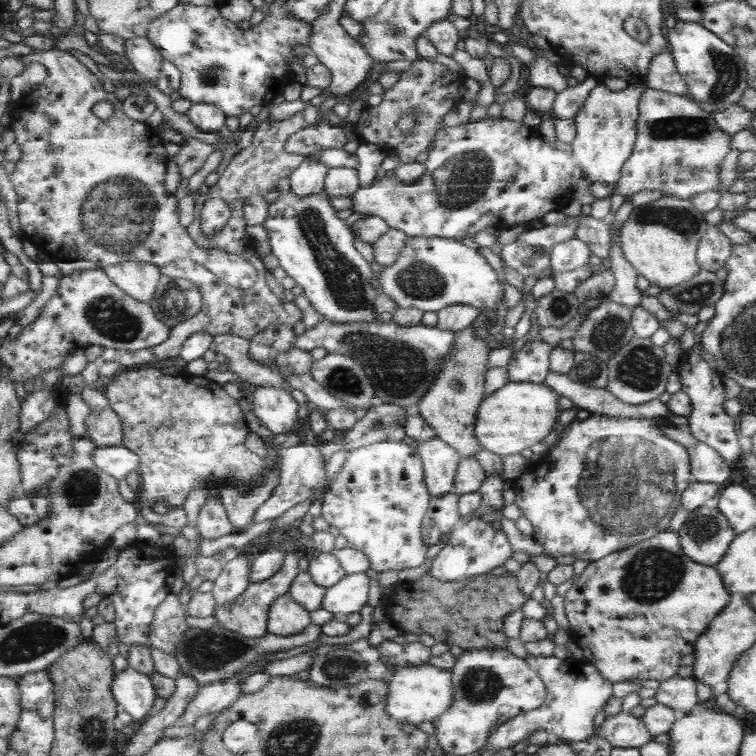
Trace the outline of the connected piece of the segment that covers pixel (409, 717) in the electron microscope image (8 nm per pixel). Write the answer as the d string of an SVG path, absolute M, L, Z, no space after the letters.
M429 664L408 665L395 669L393 674L385 678L390 684L386 711L397 721L409 722L413 725L422 722L435 722L450 710L454 703L454 681L452 671Z

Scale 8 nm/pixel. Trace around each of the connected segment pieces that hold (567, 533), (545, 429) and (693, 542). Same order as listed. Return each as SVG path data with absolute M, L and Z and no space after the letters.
M597 413L584 414L564 426L562 435L557 438L556 446L547 451L545 458L539 459L533 464L529 464L529 470L515 479L512 479L512 488L516 496L514 504L522 511L522 516L526 517L533 526L534 534L532 538L543 548L544 552L551 556L573 555L580 559L593 561L602 556L607 556L610 552L620 551L628 545L637 544L639 541L647 540L658 532L667 530L669 522L673 516L675 508L680 504L680 494L690 483L690 466L688 461L687 448L679 443L667 438L658 431L658 428L647 419L621 418L603 416Z
M510 381L501 390L483 399L479 407L478 422L475 425L475 436L482 448L485 448L501 458L507 454L521 454L525 448L531 448L551 432L557 418L557 395L555 390L545 384L533 382Z
M701 505L693 512L688 513L687 519L679 530L676 532L681 552L699 564L712 567L715 563L719 562L723 553L727 550L729 543L736 535L733 529L727 523L727 519L723 517L717 508L706 508Z

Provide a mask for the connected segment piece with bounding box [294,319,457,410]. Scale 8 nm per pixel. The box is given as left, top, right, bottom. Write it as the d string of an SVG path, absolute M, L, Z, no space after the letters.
M380 319L367 323L347 323L335 324L329 320L317 323L313 328L308 328L301 335L296 336L294 346L306 351L317 348L325 348L330 353L345 355L357 361L365 367L365 372L369 380L375 386L376 401L382 403L393 403L399 406L415 410L420 400L427 396L435 380L439 380L442 366L446 363L446 358L454 351L454 344L457 343L455 331L439 329L437 326L423 326L422 324L413 327L403 327L393 320L381 322Z

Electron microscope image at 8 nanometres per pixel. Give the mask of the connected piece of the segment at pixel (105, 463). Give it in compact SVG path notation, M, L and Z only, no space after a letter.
M123 444L97 447L94 450L94 463L117 480L123 480L127 478L127 474L137 472L140 462L140 456Z

